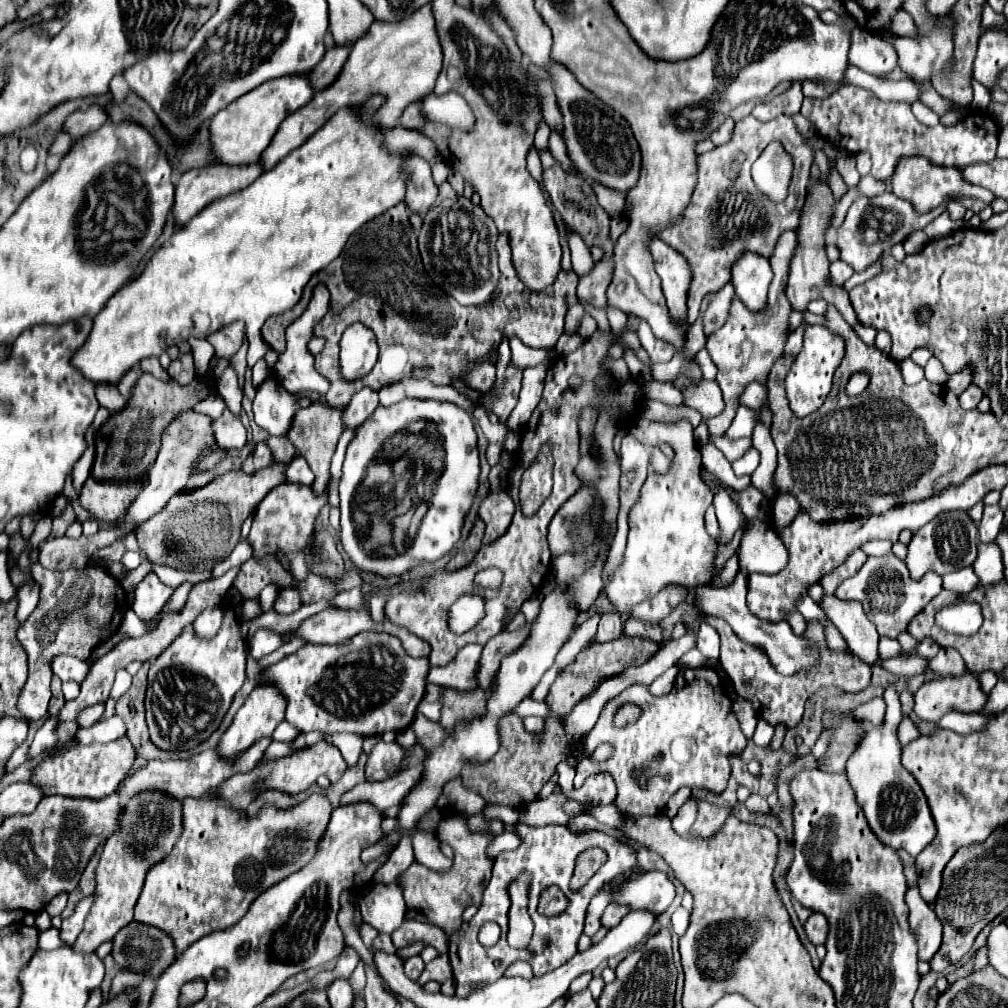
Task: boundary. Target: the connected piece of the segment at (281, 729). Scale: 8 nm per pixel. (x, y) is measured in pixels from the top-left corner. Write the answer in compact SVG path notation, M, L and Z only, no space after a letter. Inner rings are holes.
M284 720L274 730L272 739L273 741L287 742L293 740L293 738L297 738L297 736L299 736L299 730L295 730L289 722Z

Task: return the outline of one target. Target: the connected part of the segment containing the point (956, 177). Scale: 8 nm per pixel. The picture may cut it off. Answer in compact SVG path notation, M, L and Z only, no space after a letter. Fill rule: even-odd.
M923 156L903 158L903 162L899 162L895 166L895 174L891 176L891 188L893 188L895 196L909 200L915 206L915 210L921 212L921 214L937 208L947 198L947 194L973 196L973 198L981 198L987 204L991 204L995 200L995 196L989 190L973 186L973 184L967 184L965 180L961 180L959 170L947 168L947 166L935 166L935 164L927 162L927 158L923 158Z

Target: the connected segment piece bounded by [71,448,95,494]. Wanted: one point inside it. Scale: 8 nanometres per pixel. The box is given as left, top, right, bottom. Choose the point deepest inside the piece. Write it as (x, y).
(80, 473)

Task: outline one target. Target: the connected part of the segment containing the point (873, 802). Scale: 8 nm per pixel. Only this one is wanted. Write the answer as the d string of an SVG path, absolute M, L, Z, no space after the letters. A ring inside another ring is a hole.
M893 686L885 688L883 700L887 704L885 722L871 728L855 754L847 762L847 778L857 794L857 802L865 812L871 830L891 848L903 848L913 858L923 852L935 838L935 822L927 806L927 798L917 780L901 766L901 744L897 742L897 724L903 718L899 694Z

